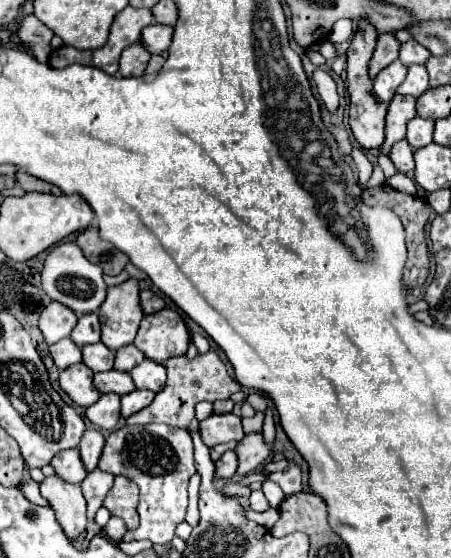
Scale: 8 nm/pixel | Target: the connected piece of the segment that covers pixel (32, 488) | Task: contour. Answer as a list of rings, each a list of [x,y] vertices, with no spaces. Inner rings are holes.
[[[31,480],[29,484],[25,484],[25,486],[21,486],[23,488],[23,494],[31,500],[31,502],[35,502],[35,504],[41,504],[41,506],[47,506],[47,502],[41,498],[41,494],[39,494],[39,486]]]

